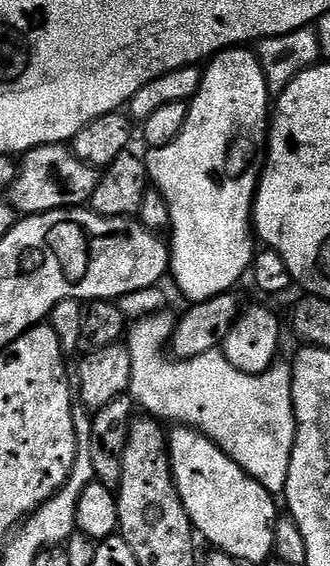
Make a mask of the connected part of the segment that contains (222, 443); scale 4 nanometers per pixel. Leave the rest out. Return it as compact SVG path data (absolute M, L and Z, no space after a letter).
M164 309L155 315L146 315L144 319L136 319L130 324L131 336L125 339L125 346L129 349L129 357L133 361L133 369L131 370L131 389L130 396L135 400L140 408L143 407L148 416L154 417L160 421L168 421L172 419L172 424L182 425L185 427L193 427L196 431L211 439L217 446L224 451L233 461L237 461L237 465L241 465L241 469L245 469L245 473L249 473L249 477L253 477L258 483L264 487L272 495L279 497L287 490L287 478L289 477L289 461L293 453L293 445L295 444L295 410L293 409L293 393L291 392L291 376L292 368L283 364L283 361L276 362L274 367L270 367L265 373L260 375L250 375L249 373L241 373L241 369L233 369L233 365L229 365L229 361L223 356L222 350L216 349L209 353L201 353L192 359L176 359L165 350L165 345L170 344L171 334L175 331L177 322L176 316L170 315L170 310Z

